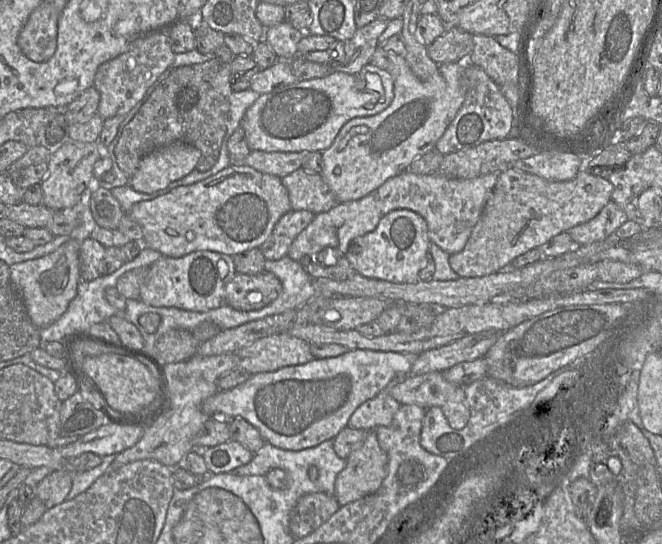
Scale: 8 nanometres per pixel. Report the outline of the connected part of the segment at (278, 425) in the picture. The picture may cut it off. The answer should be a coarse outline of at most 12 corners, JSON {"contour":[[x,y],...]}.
{"contour":[[349,350],[204,400],[298,451],[334,439],[416,356]]}

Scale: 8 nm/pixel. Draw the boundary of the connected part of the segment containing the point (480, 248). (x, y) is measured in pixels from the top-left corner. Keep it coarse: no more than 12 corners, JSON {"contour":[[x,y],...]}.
{"contour":[[507,168],[465,247],[462,278],[496,273],[594,218],[613,185]]}

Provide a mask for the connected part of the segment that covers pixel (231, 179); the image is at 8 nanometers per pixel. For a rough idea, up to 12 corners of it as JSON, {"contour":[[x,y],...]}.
{"contour":[[230,164],[135,203],[143,247],[259,248],[290,210],[281,178]]}

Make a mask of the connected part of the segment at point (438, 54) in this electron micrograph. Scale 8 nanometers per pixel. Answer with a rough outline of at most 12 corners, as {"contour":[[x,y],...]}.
{"contour":[[456,25],[427,46],[437,64],[467,61],[473,35]]}

